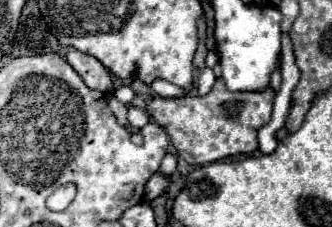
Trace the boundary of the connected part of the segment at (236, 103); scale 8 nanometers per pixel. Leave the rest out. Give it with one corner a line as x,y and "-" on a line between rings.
222,78
206,96
152,98
146,112
152,120
166,128
178,154
194,166
204,166
234,154
252,154
258,148
258,130
270,122
274,92
230,92

